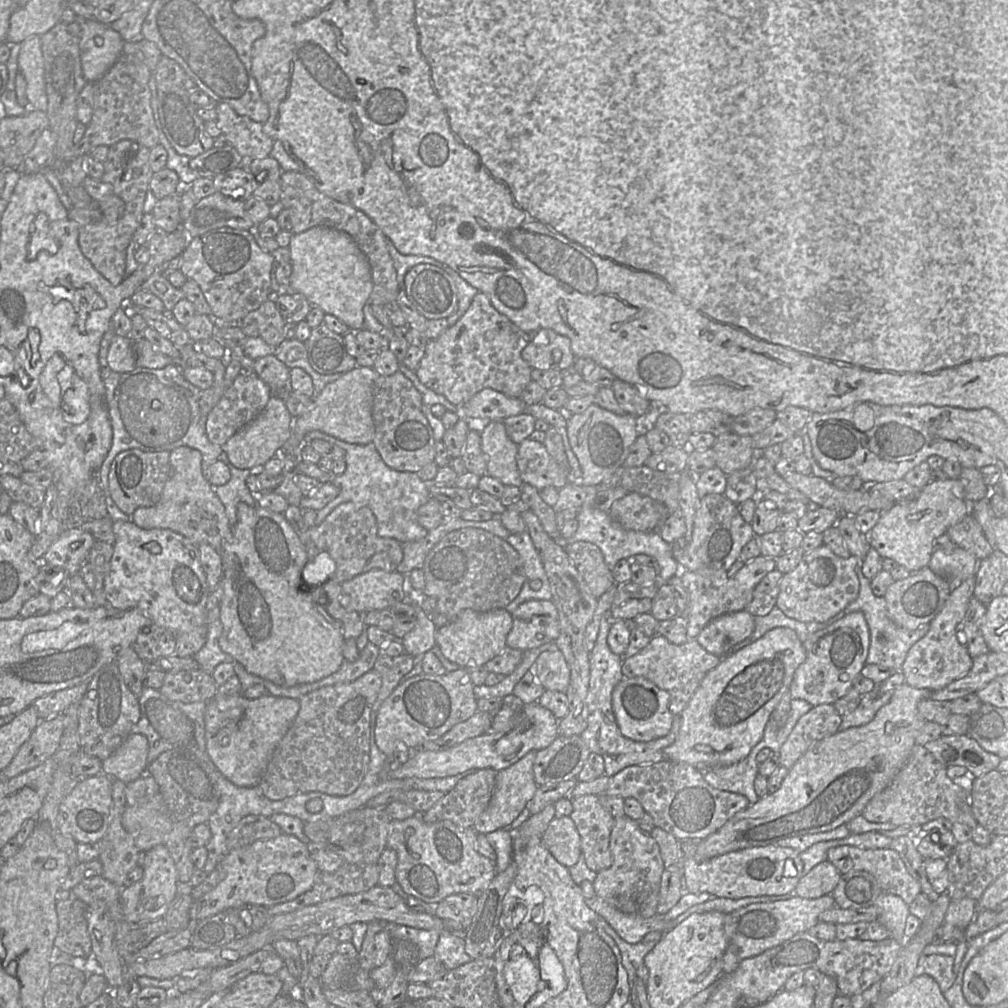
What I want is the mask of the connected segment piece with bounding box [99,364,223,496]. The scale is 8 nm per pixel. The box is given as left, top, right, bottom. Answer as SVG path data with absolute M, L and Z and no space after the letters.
M175 364L161 369L136 366L131 372L121 373L113 399L108 406L113 430L112 446L99 471L99 486L101 489L104 488L106 496L110 496L108 475L112 462L120 452L129 449L139 449L144 452L172 451L181 446L196 449L202 454L202 473L209 481L210 467L219 460L223 446L213 444L208 438L207 416L203 415L200 409L201 395L202 390L187 381L180 367Z

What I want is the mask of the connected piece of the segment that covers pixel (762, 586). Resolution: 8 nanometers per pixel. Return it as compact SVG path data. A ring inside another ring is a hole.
M775 569L769 572L757 584L753 591L753 598L746 606L746 611L754 617L765 616L776 606L783 573Z

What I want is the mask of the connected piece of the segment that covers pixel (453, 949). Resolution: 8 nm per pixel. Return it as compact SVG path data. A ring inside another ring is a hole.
M443 930L433 954L447 970L457 968L471 961L465 952L465 941L462 934Z

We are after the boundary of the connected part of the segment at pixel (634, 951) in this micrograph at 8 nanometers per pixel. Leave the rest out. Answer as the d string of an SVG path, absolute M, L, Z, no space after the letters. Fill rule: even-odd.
M606 921L601 922L601 927L605 933L614 940L621 953L621 962L627 971L630 982L630 991L631 983L634 980L640 979L646 983L648 979L648 969L644 964L644 957L653 949L657 942L644 943L641 940L636 944L630 944L620 938Z

